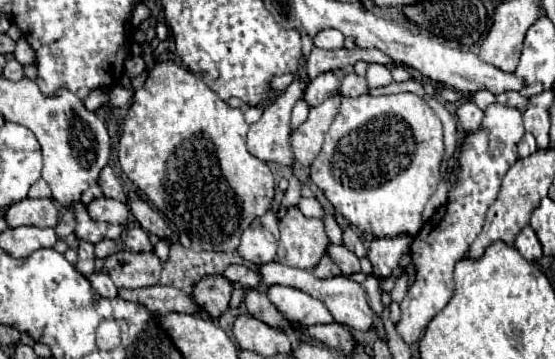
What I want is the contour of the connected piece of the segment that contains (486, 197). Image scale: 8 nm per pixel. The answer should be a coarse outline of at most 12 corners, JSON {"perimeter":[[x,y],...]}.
{"perimeter":[[492,103],[448,201],[414,237],[398,335],[416,343],[518,159],[522,111]]}

